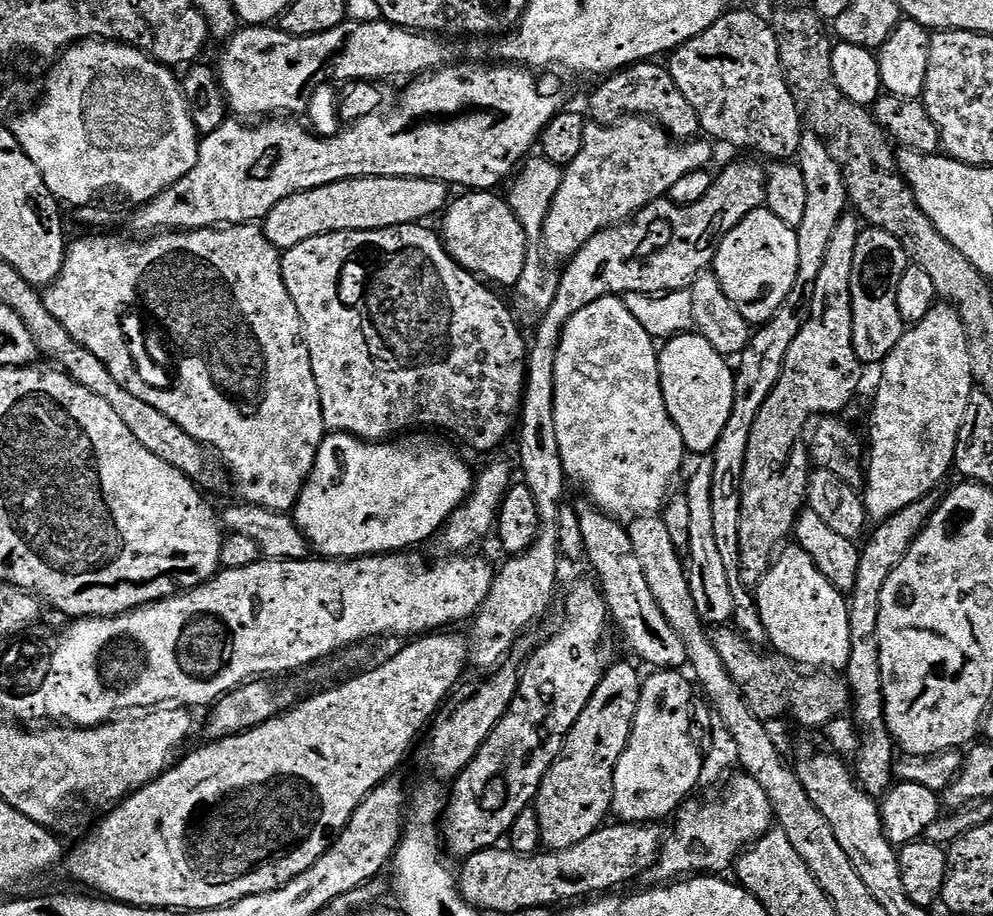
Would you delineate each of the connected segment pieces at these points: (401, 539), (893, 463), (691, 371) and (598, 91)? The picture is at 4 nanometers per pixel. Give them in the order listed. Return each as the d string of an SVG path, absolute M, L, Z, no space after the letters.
M332 432L325 435L320 443L320 449L316 455L316 461L304 482L304 489L300 495L300 501L294 509L294 519L296 525L302 530L302 534L309 542L311 551L317 557L330 560L354 560L361 556L378 556L381 554L391 554L394 552L404 552L412 550L415 544L420 544L423 540L428 540L432 535L439 533L447 524L448 520L456 513L460 505L467 500L472 492L474 483L474 472L468 469L468 464L451 448L448 444L443 444L440 440L431 440L428 434L404 434L399 438L393 438L387 442L373 442L370 440L360 440L357 436L352 436L348 432Z
M937 302L922 322L911 325L905 331L898 346L894 346L884 359L879 372L880 385L876 388L872 425L868 428L872 449L869 447L866 452L866 479L862 485L864 505L872 522L890 518L924 496L933 495L937 491L935 488L947 478L948 468L950 472L955 465L962 418L966 418L966 406L970 406L974 391L970 342L966 338L966 326L959 310L947 302Z
M699 334L674 336L659 349L660 385L666 410L689 453L710 454L734 406L734 368Z
M641 62L630 68L621 68L597 84L600 85L593 90L586 107L587 115L595 123L617 124L629 116L642 116L655 120L677 142L687 142L701 135L698 113L682 95L682 90L674 86L674 78L663 63Z

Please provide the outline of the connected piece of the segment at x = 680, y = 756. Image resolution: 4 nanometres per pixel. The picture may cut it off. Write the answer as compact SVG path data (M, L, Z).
M656 670L653 676L640 685L638 710L634 714L632 733L628 739L626 750L622 750L622 758L618 758L614 770L614 798L611 815L625 824L650 824L661 822L673 815L685 800L700 784L700 775L704 765L702 748L696 745L692 732L692 688L689 677L683 671Z

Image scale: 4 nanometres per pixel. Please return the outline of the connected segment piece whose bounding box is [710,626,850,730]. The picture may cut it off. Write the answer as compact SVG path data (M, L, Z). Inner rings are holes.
M732 626L713 627L710 635L718 658L722 658L728 669L734 670L734 686L738 686L746 706L754 710L758 719L771 722L788 712L789 718L797 720L802 727L820 730L849 711L850 693L843 675L832 670L801 670L784 656L767 656Z

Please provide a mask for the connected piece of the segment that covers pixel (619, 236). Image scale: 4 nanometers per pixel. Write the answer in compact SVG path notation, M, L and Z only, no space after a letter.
M744 160L741 164L728 164L713 179L706 198L693 204L676 204L671 198L661 198L650 202L642 210L638 210L629 220L616 224L613 228L602 230L582 246L567 261L568 264L558 276L554 302L539 317L540 325L536 328L536 337L531 337L530 347L526 352L526 375L524 378L524 400L520 404L518 417L518 436L520 432L520 468L524 471L522 483L534 496L538 504L540 519L540 536L520 556L505 559L504 569L497 571L492 577L490 594L480 611L473 617L473 626L468 630L469 665L485 672L493 671L511 652L510 648L520 634L530 624L534 623L548 606L552 591L556 588L556 575L560 572L562 557L556 539L557 521L560 519L560 509L565 503L564 484L566 477L562 458L558 450L558 430L554 430L554 362L560 357L560 342L564 337L564 328L568 319L578 310L590 306L590 302L598 302L603 296L623 297L626 292L646 292L663 294L679 292L687 289L692 281L701 273L709 271L716 259L716 251L722 238L746 214L766 204L766 172L762 167Z

